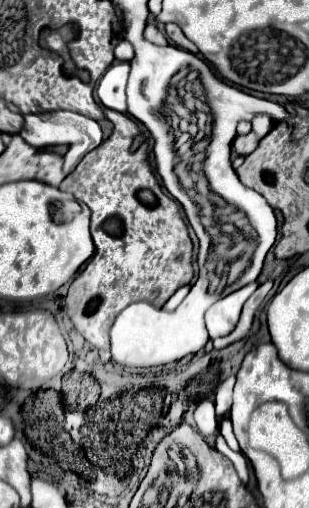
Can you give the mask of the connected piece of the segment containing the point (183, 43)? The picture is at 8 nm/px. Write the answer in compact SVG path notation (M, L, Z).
M167 23L167 25L165 25L165 33L167 33L167 37L171 39L171 43L175 43L177 47L187 49L187 51L191 51L191 53L199 53L199 49L195 47L195 43L191 43L175 23Z

